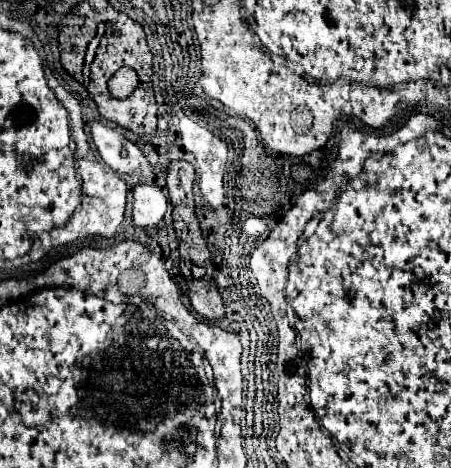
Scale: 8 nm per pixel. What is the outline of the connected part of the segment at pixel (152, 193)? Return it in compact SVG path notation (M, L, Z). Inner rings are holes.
M139 182L133 186L133 222L141 228L153 228L163 220L167 198L157 184Z

